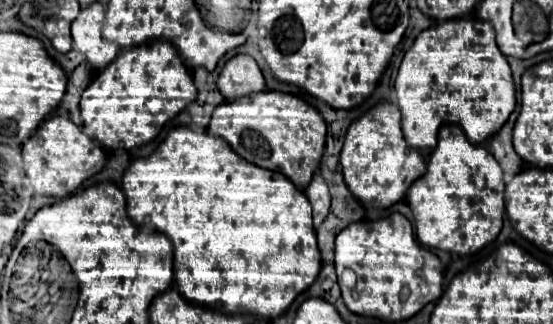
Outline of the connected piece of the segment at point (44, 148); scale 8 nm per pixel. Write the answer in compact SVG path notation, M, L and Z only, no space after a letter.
M55 115L39 125L39 129L23 143L23 167L39 195L67 197L85 179L105 167L105 153L97 141L87 137L71 119Z

